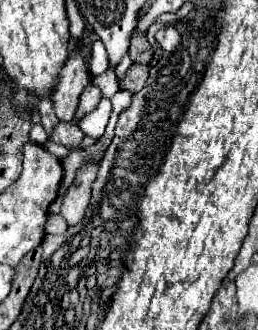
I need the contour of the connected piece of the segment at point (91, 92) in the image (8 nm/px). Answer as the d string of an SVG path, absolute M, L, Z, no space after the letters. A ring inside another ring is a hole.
M88 85L88 87L84 89L84 93L82 93L82 97L80 97L80 105L78 105L78 111L76 111L74 121L76 121L76 119L82 119L82 117L88 115L90 111L94 111L94 109L98 107L100 99L102 99L102 91L100 91L96 85Z

